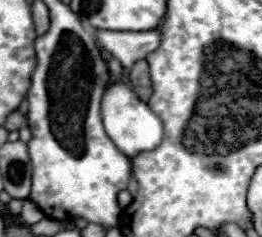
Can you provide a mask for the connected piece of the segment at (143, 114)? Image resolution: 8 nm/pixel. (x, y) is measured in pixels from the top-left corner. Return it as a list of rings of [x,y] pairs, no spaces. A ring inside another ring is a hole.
[[[115,82],[107,88],[107,92],[103,96],[103,104],[101,104],[101,114],[103,114],[105,132],[109,134],[113,144],[127,158],[133,158],[139,152],[155,150],[155,146],[159,146],[159,142],[163,140],[163,122],[161,122],[161,118],[145,102],[141,102],[137,98],[137,94],[129,86],[125,86],[123,82]]]

